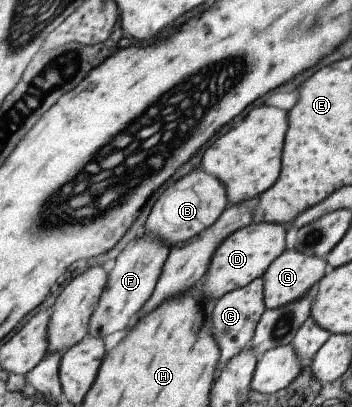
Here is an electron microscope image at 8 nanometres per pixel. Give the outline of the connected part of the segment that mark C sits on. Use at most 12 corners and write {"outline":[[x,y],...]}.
{"outline":[[262,277],[210,305],[217,372],[248,348],[265,310]]}

